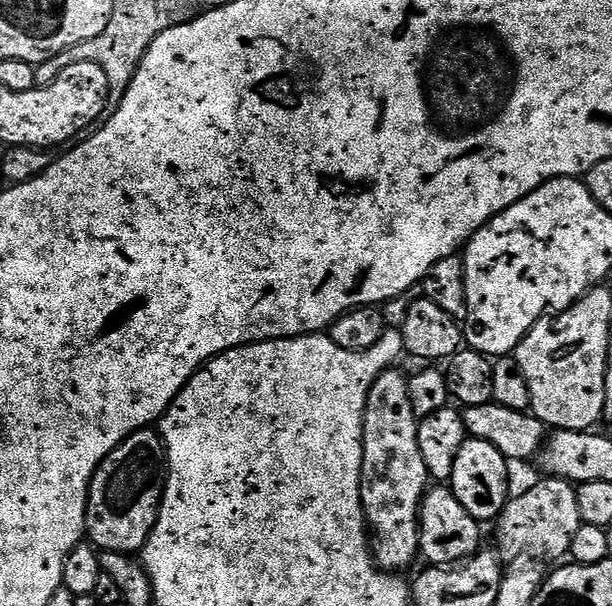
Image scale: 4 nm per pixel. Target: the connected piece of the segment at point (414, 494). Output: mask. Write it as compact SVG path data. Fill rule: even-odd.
M388 369L380 373L377 377L377 381L373 381L373 385L369 389L369 397L365 401L365 413L363 414L363 460L361 461L361 501L363 502L363 515L367 519L368 528L373 532L369 542L375 556L375 562L382 570L388 573L406 572L406 567L409 566L414 559L418 560L420 558L419 506L423 504L423 496L426 495L429 490L429 476L425 469L425 461L421 458L421 445L417 445L420 416L415 414L413 401L409 401L409 385L407 381L408 376L406 374L402 375L399 369Z

